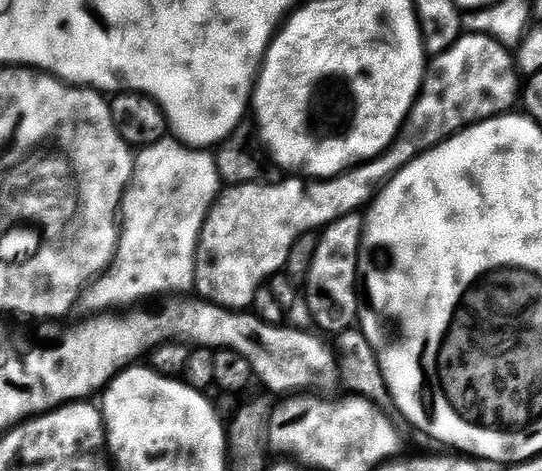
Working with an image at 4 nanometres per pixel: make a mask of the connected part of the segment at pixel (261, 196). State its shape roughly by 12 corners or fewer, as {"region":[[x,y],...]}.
{"region":[[507,48],[433,56],[386,150],[332,179],[227,186],[194,291],[246,311],[305,231],[329,227],[443,139],[509,112]]}

